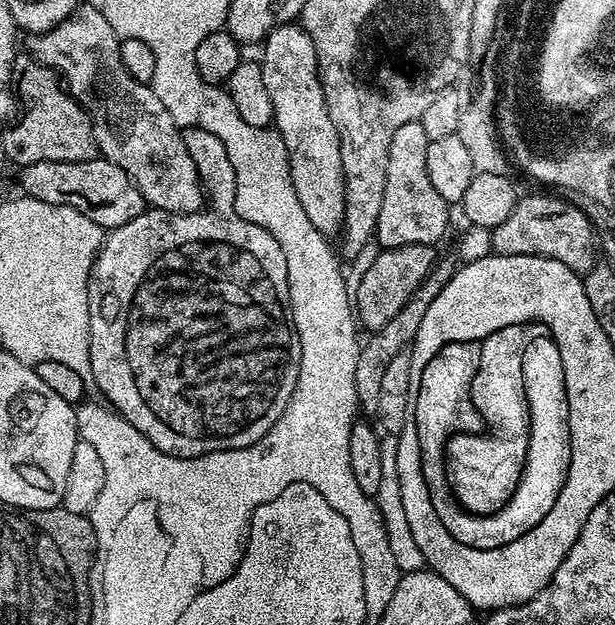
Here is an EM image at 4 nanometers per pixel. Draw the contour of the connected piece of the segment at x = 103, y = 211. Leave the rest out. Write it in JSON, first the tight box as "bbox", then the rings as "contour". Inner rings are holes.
{"bbox":[21,156,148,232],"contour":[[[95,156],[86,162],[49,162],[40,160],[36,164],[21,167],[21,193],[53,206],[76,208],[88,220],[92,220],[103,231],[109,232],[117,226],[128,224],[148,208],[146,197],[140,188],[124,172],[122,166],[112,164],[106,158]]]}

